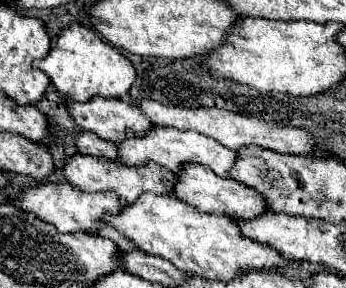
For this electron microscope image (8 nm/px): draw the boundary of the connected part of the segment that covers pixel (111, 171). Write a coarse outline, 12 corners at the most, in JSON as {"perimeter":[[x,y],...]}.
{"perimeter":[[70,155],[64,179],[82,191],[114,191],[124,203],[168,193],[158,163],[128,167]]}

